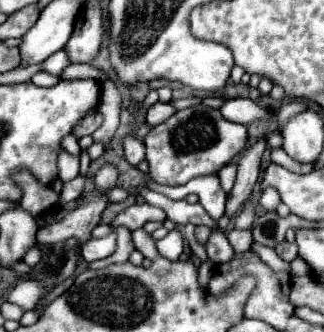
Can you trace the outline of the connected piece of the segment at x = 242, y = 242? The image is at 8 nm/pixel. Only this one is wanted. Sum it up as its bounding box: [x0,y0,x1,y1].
[228,229,252,251]

